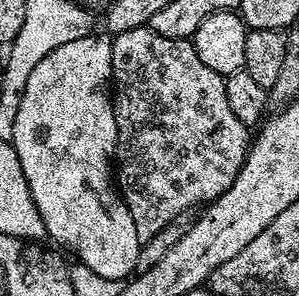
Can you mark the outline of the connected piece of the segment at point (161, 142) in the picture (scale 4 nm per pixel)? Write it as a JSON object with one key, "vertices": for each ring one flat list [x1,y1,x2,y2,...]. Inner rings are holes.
{"vertices":[[147,24,140,28,132,28,128,32,113,35,110,47,112,48,112,101,114,103,116,132,118,133,116,185,119,194,126,202,128,212,132,212,132,224,136,224,136,236,139,243,143,243,152,240,152,236,156,236,156,232,163,230,170,222,179,221,185,210,190,210,193,206,198,205,201,207,203,204,209,204,219,198,236,180,236,176,246,159,246,153,250,151,252,134,244,123,236,120,236,116,232,113,232,107,228,104,225,77,212,72,212,68,208,68,208,64,204,64,204,60,200,60,200,56,196,56,196,48,191,39,160,36,160,32,156,32]]}

